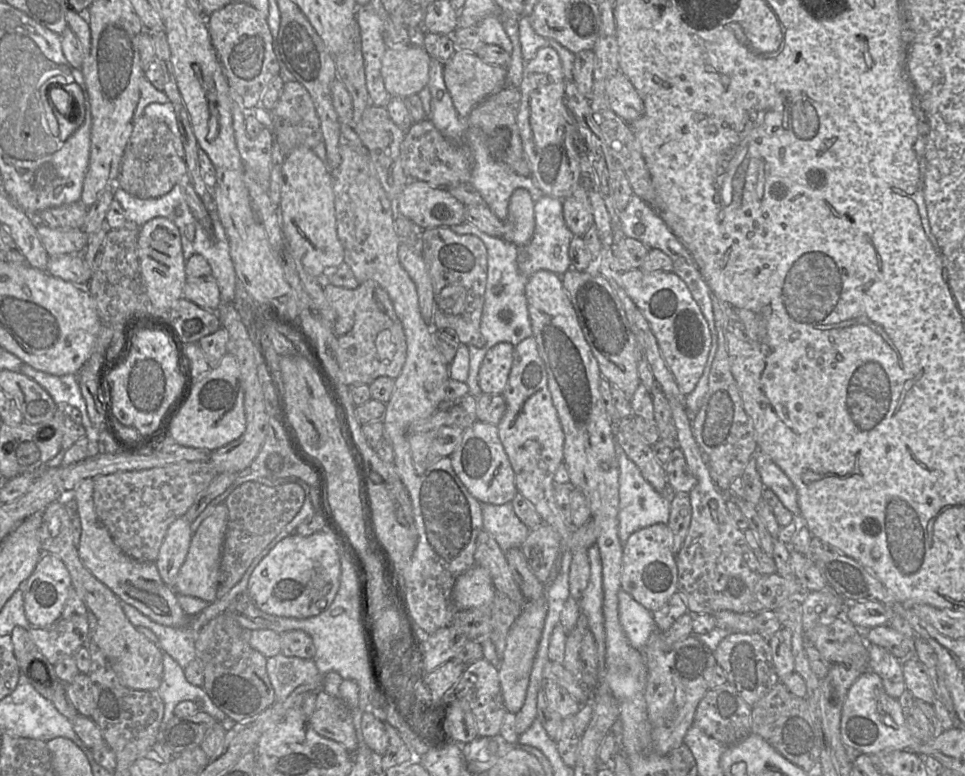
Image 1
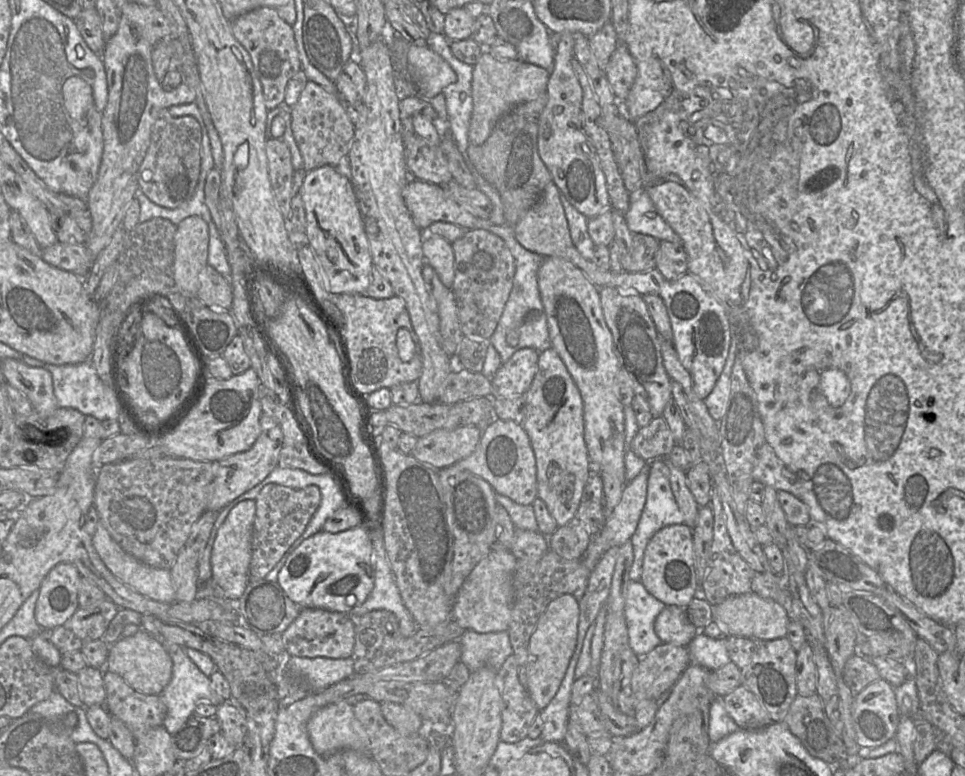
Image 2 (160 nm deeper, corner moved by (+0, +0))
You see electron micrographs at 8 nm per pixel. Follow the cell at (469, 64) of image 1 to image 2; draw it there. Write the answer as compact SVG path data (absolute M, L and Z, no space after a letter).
M484 50L473 66L471 84L473 110L468 132L470 143L474 145L483 144L501 116L513 107L536 100L542 95L546 91L549 76L549 72L544 68L518 59L500 60Z

